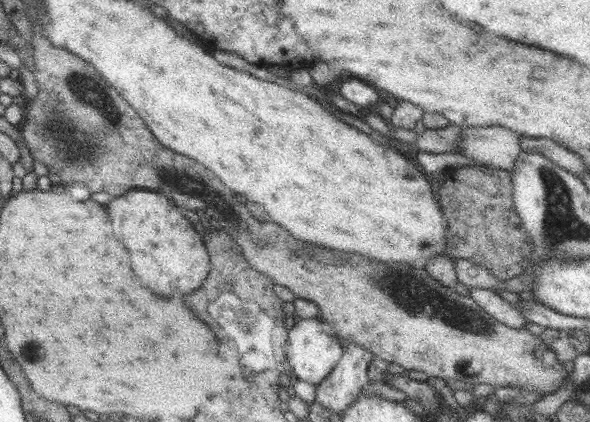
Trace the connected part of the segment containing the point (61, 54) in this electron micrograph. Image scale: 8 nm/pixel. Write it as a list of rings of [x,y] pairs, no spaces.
[[[36,22],[33,29],[31,56],[37,95],[26,101],[25,117],[18,126],[21,138],[31,157],[47,167],[47,172],[56,174],[62,184],[83,182],[91,193],[106,192],[113,198],[133,189],[145,189],[169,197],[182,210],[202,210],[211,218],[221,220],[223,230],[241,248],[245,260],[253,270],[271,278],[274,284],[287,288],[296,298],[305,298],[319,308],[318,316],[333,325],[339,338],[351,338],[353,344],[365,348],[374,357],[397,364],[406,371],[417,370],[428,377],[447,380],[461,380],[469,384],[490,384],[492,387],[511,386],[531,392],[551,394],[567,382],[571,362],[559,363],[555,351],[541,343],[537,335],[524,328],[505,326],[485,313],[464,292],[440,286],[423,266],[407,264],[381,264],[361,254],[341,252],[311,242],[295,240],[279,224],[259,222],[251,216],[243,203],[235,199],[229,190],[211,171],[198,162],[163,147],[151,134],[143,119],[113,86],[109,86],[91,63],[56,48],[42,36],[42,22]]]

